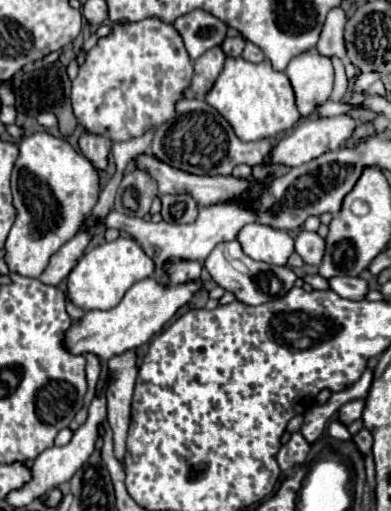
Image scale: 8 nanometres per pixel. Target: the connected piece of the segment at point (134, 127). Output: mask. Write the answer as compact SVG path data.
M146 18L142 22L134 22L134 24L116 24L112 26L112 34L106 36L106 38L100 38L98 44L88 52L86 56L86 62L80 66L80 72L78 76L72 80L72 106L74 106L74 114L78 118L78 122L94 132L94 134L102 134L102 136L108 136L112 138L114 142L118 140L130 140L134 136L140 136L144 134L148 128L154 128L166 120L170 120L174 116L174 102L178 102L178 98L182 98L182 90L186 86L190 86L190 78L192 78L192 60L190 56L186 54L186 48L184 48L184 42L180 38L180 34L174 30L172 24L164 24L164 22L158 22L158 18Z

